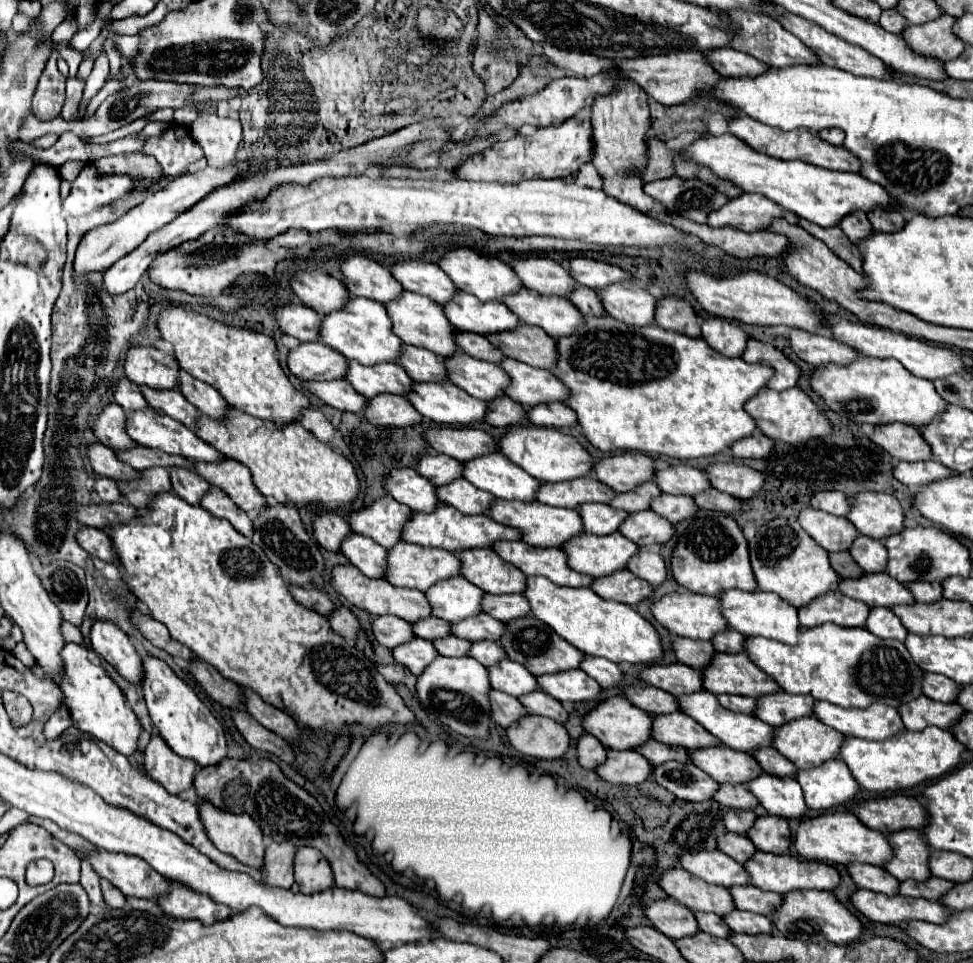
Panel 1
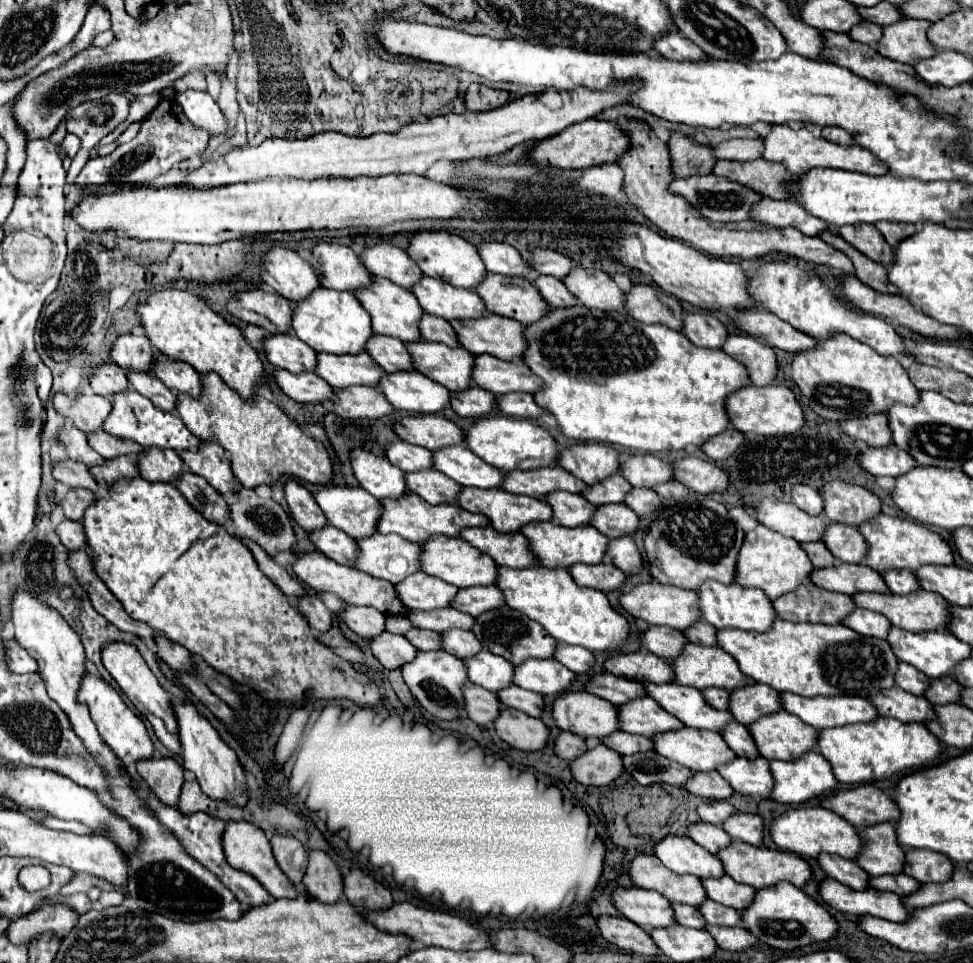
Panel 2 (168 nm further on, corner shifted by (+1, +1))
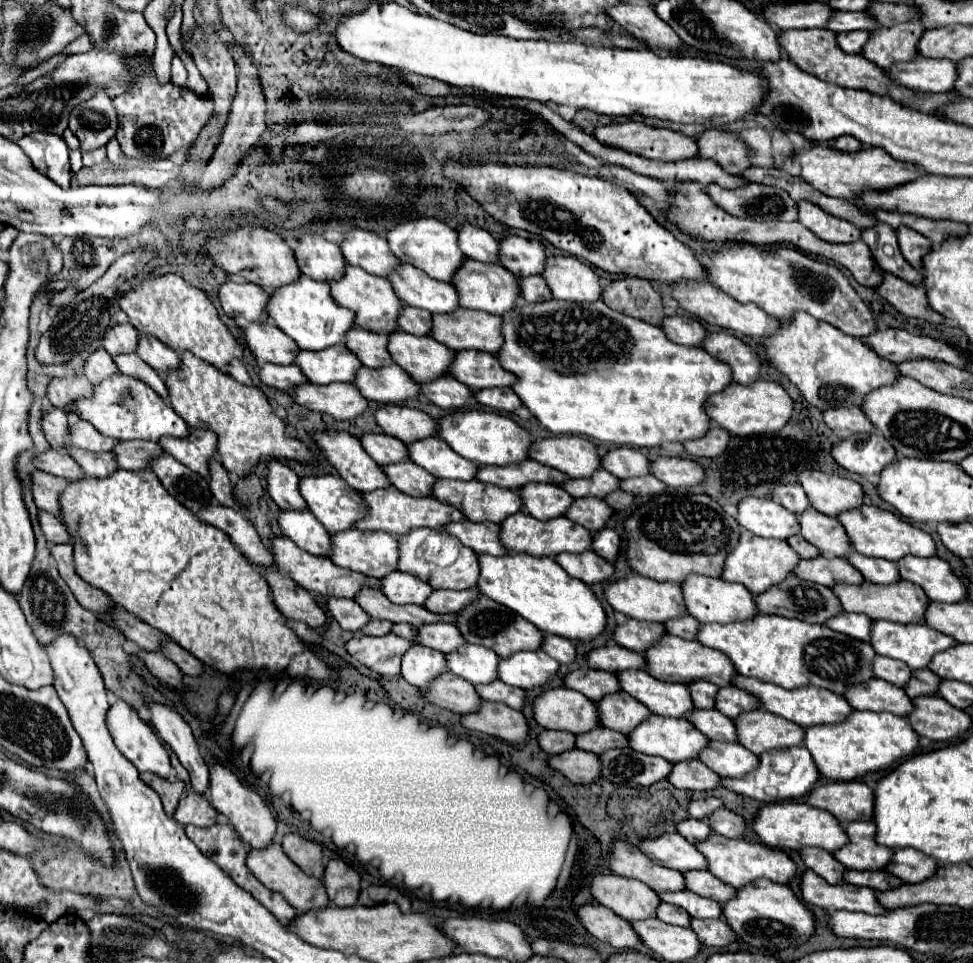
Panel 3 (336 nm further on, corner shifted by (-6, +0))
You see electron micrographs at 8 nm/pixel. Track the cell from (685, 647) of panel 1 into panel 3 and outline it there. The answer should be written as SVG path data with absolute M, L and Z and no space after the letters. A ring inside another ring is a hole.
M628 619L622 625L616 625L614 629L614 641L630 651L644 653L648 647L652 647L662 635L664 627L660 623L648 623L648 621L636 621Z

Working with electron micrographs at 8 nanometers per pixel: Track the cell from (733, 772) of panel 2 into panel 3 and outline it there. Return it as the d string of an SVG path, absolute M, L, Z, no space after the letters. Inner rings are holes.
M708 741L700 761L720 777L742 777L758 765L758 757L744 749L740 743L716 743Z

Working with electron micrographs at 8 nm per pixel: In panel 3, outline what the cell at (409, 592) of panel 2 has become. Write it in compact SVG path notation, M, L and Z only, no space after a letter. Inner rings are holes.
M392 571L392 575L380 579L380 591L396 605L422 605L426 597L432 593L432 587L428 587L428 583L416 579L414 575Z

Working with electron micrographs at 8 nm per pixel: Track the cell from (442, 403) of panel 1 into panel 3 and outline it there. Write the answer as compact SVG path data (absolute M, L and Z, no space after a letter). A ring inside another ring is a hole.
M398 365L380 369L360 367L360 371L356 371L354 385L368 401L376 401L382 405L418 397L418 383Z

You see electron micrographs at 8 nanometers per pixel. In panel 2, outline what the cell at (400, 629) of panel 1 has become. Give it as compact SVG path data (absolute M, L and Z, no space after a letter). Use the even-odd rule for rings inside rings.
M347 606L343 620L355 634L359 634L361 638L367 638L367 640L385 632L385 614L381 614L379 610L373 610L373 608Z

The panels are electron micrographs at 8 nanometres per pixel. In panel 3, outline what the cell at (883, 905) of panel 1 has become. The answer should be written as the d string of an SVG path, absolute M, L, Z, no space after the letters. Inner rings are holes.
M806 869L800 877L800 893L804 903L816 905L826 909L828 913L844 909L844 911L866 911L870 915L880 915L886 913L886 909L876 901L876 891L868 889L868 887L856 887L856 885L848 885L848 883L838 883L838 885L830 885L828 881L824 881L820 875L816 875L814 871Z

